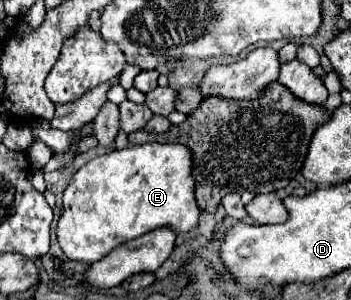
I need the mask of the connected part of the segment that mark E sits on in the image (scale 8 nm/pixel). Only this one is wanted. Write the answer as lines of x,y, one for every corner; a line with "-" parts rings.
146,142
96,156
74,174
70,186
64,192
62,216
56,228
58,244
70,260
92,264
106,256
112,248
156,228
170,226
176,234
186,234
198,226
202,214
194,198
194,188
196,182
192,180
192,154
188,152
188,146
182,144

